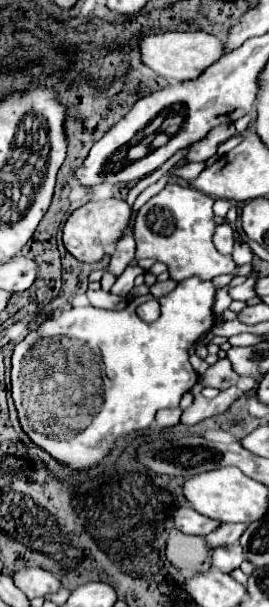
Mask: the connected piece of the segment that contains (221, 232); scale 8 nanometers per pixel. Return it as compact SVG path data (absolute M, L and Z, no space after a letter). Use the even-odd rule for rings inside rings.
M226 221L222 225L216 225L216 231L214 231L214 247L222 255L232 255L232 245L234 245L232 227Z

